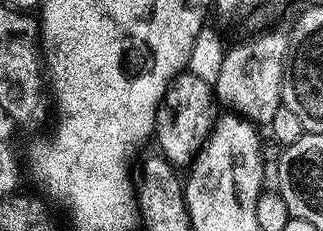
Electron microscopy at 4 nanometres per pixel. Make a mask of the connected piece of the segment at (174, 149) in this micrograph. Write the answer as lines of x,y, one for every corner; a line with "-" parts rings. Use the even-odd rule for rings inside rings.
186,70
174,78
173,83
165,90
161,105
157,107
155,141
157,140
162,154
166,156
164,159
173,166
188,166
193,163
194,156
201,149
219,116
214,85
210,81
208,84
201,76
192,76
191,72

